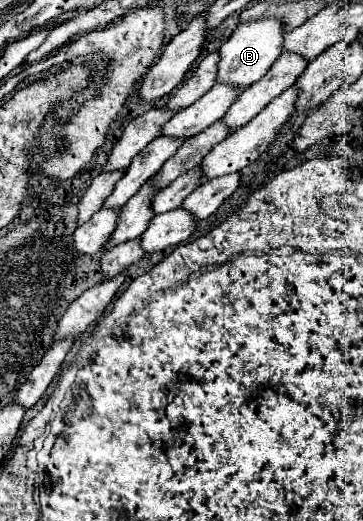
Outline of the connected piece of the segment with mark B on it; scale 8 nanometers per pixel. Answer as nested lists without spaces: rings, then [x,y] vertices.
[[[248,21],[246,25],[240,25],[232,33],[232,37],[218,49],[220,61],[218,61],[216,83],[246,89],[248,85],[258,81],[270,69],[270,65],[282,55],[282,41],[284,33],[278,21]]]

